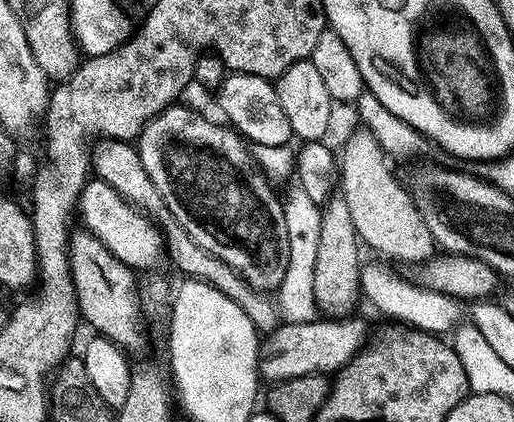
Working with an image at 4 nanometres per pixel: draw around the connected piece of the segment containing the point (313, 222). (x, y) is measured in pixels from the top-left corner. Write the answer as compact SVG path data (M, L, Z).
M294 188L290 195L285 195L282 211L288 228L288 272L284 272L284 280L276 291L278 313L286 322L312 322L320 314L314 299L314 273L316 252L320 249L322 210L312 204L308 192Z

